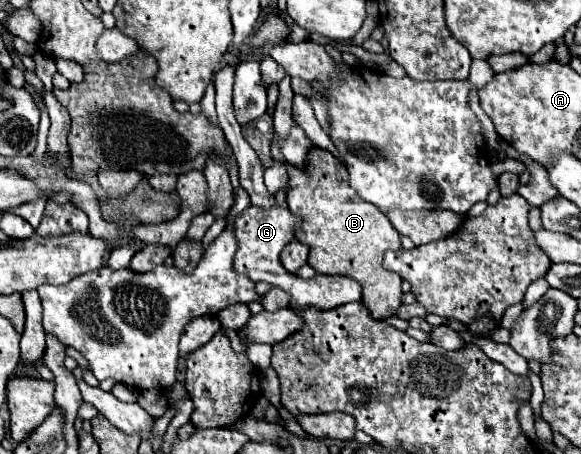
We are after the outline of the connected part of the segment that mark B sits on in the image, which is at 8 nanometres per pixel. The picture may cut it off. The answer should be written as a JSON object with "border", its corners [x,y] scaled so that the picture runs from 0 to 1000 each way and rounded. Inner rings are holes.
{"border":[[[539,324],[528,346],[528,372],[511,372],[504,363],[491,363],[497,377],[497,416],[494,416],[494,456],[497,465],[522,478],[522,491],[508,504],[508,526],[532,540],[532,584],[546,601],[559,606],[597,606],[621,623],[625,632],[625,672],[639,685],[645,703],[666,703],[683,689],[683,681],[694,672],[690,654],[690,610],[676,597],[666,597],[659,588],[659,562],[670,548],[690,548],[690,522],[670,491],[670,482],[632,443],[621,443],[608,416],[601,416],[601,403],[594,399],[594,368],[587,377],[587,359],[552,324]]]}

